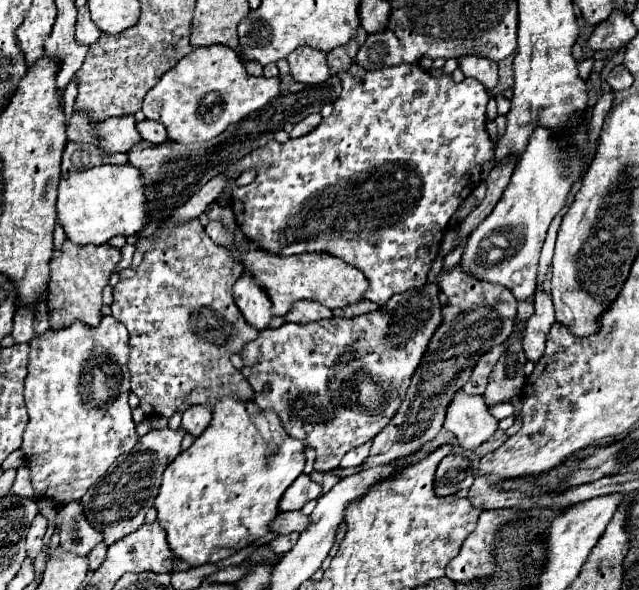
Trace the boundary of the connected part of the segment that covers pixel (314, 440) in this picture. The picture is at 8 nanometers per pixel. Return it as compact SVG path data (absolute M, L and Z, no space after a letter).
M434 283L394 295L382 309L360 317L332 317L302 327L284 323L278 329L264 329L258 339L242 349L242 371L254 387L254 403L262 411L274 411L290 437L304 441L316 451L316 471L336 469L350 449L370 441L392 419L432 333L440 325L442 307L438 293L440 287Z

